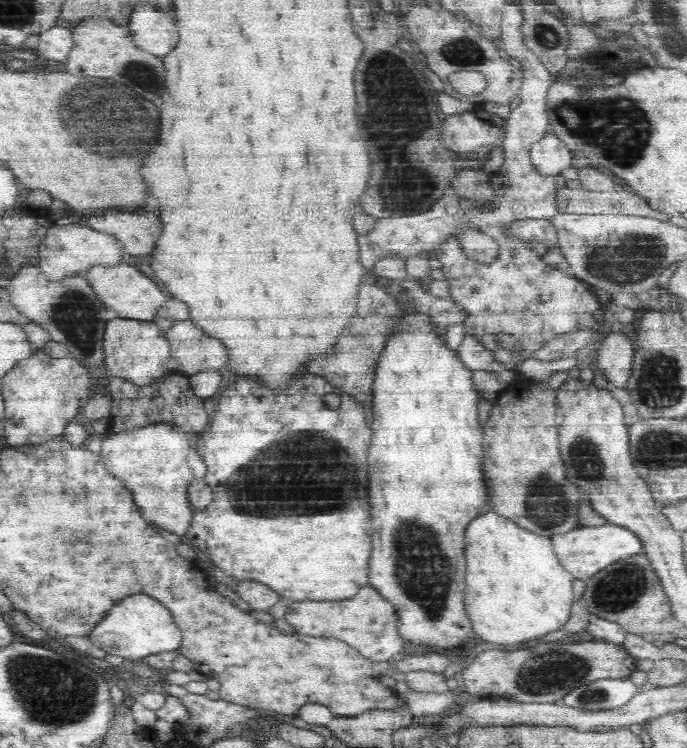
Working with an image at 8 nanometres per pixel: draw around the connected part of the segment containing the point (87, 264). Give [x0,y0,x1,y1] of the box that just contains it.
[39,224,122,281]

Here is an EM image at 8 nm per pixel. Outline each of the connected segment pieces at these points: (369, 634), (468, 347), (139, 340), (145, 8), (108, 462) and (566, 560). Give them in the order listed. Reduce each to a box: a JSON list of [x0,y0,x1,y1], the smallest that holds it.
[[283,584,409,661],[454,334,516,385],[102,318,171,384],[128,2,178,56],[98,422,195,537],[550,522,642,581]]

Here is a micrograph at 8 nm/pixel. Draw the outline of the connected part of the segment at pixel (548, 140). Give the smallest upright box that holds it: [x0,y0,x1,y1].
[531,130,572,175]

